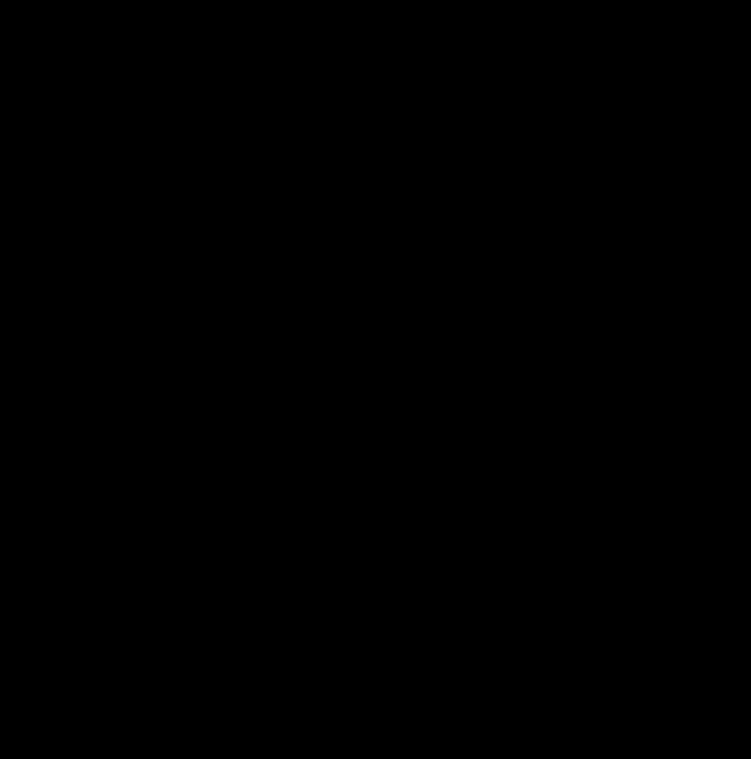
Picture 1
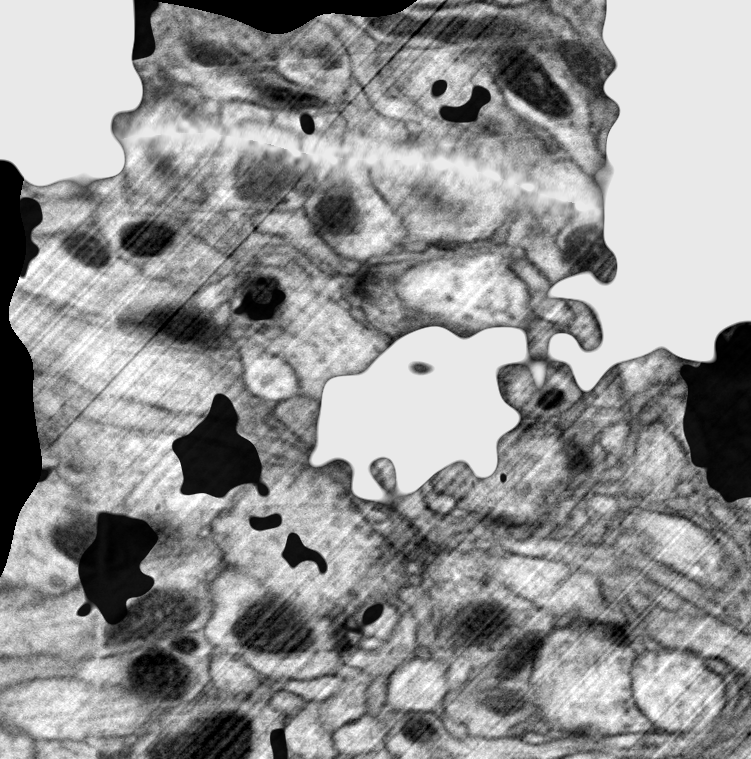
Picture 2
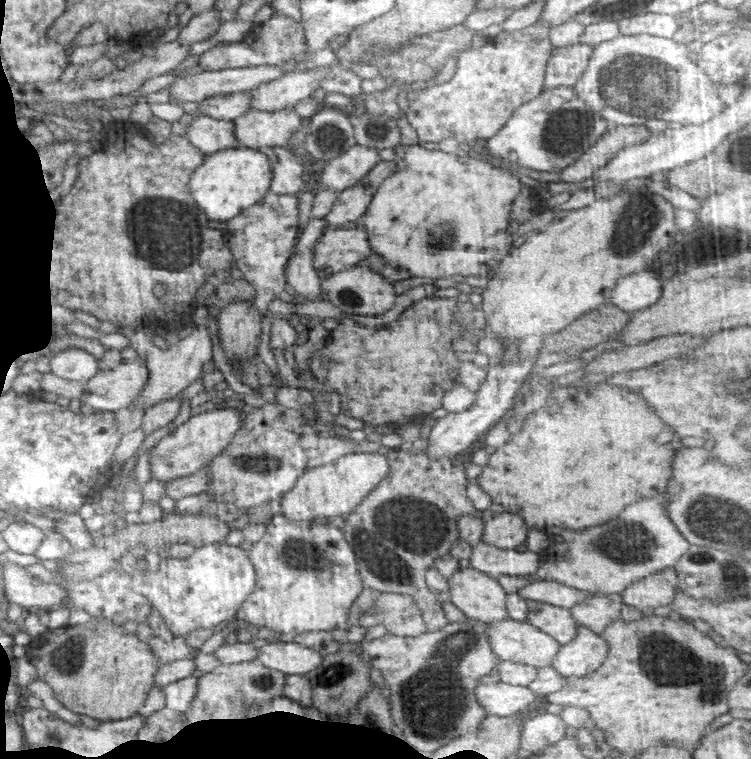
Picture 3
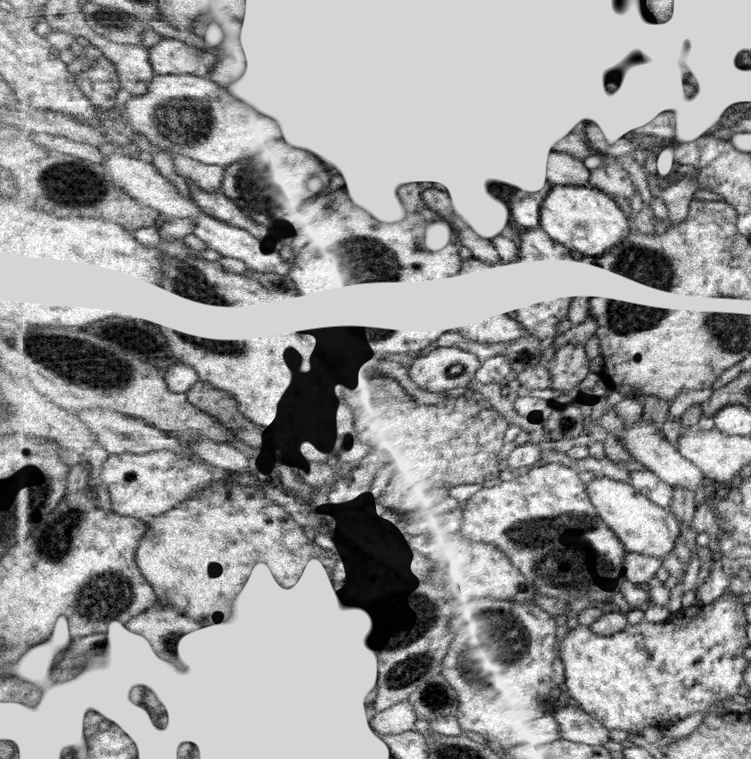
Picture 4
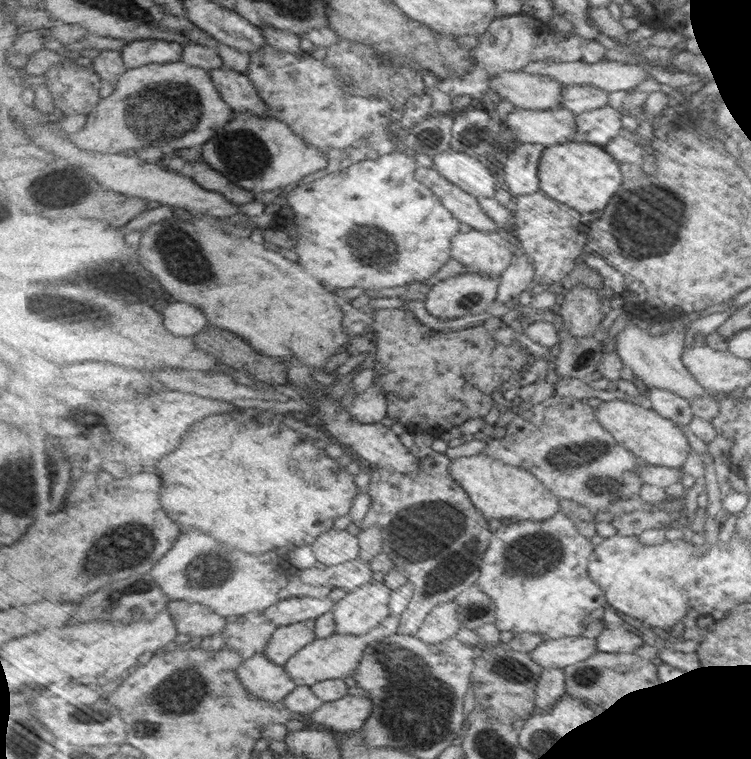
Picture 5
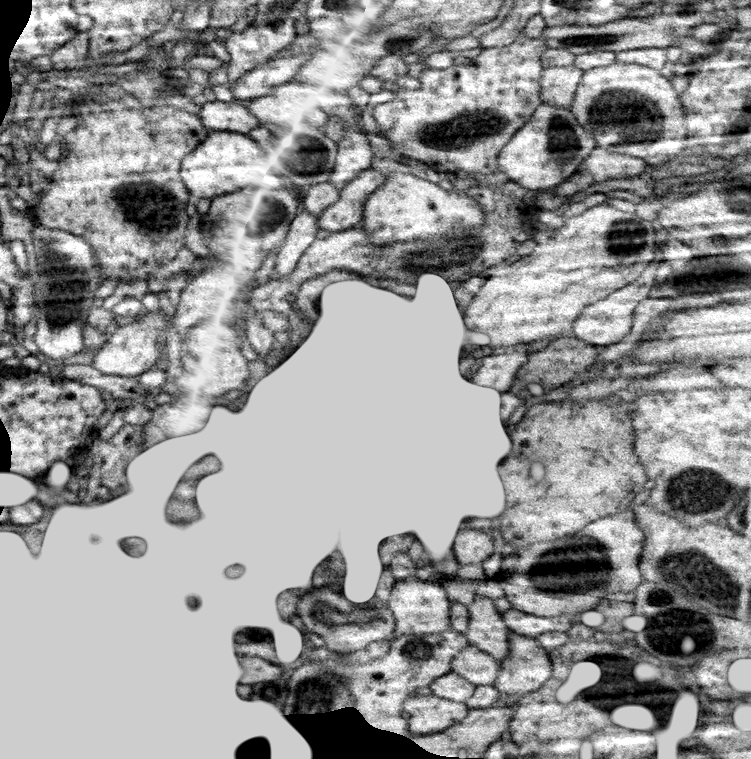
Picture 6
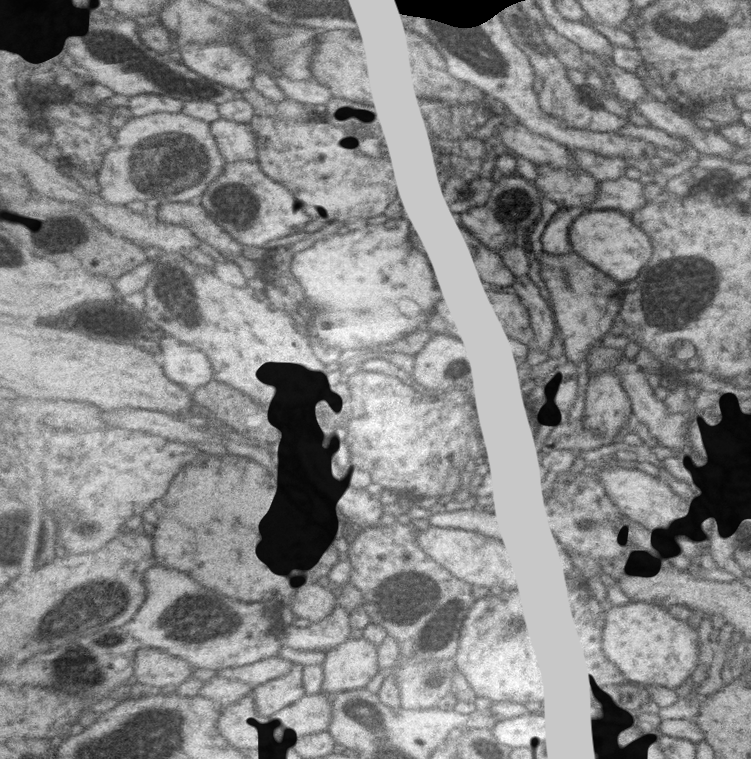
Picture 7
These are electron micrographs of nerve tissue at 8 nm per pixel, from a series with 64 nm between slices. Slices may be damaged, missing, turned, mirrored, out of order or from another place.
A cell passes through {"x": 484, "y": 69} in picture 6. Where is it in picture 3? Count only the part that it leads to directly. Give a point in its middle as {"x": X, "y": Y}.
{"x": 489, "y": 83}

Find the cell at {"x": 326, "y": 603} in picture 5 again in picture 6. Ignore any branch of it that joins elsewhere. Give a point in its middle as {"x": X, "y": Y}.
{"x": 516, "y": 622}

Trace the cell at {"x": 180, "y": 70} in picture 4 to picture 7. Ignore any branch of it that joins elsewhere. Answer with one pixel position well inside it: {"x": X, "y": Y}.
{"x": 144, "y": 104}

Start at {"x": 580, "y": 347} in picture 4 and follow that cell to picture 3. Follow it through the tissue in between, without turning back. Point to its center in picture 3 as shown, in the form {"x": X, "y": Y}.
{"x": 238, "y": 329}

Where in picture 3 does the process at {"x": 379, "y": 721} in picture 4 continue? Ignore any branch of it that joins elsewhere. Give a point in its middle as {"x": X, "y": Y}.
{"x": 397, "y": 614}

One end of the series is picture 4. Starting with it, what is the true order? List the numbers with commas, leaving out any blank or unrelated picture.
4, 5, 3, 7, 2, 6

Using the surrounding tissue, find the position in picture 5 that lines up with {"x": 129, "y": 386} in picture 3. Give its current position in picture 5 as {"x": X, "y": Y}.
{"x": 696, "y": 369}

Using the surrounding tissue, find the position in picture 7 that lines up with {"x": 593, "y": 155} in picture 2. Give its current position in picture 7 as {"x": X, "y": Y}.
{"x": 538, "y": 114}

